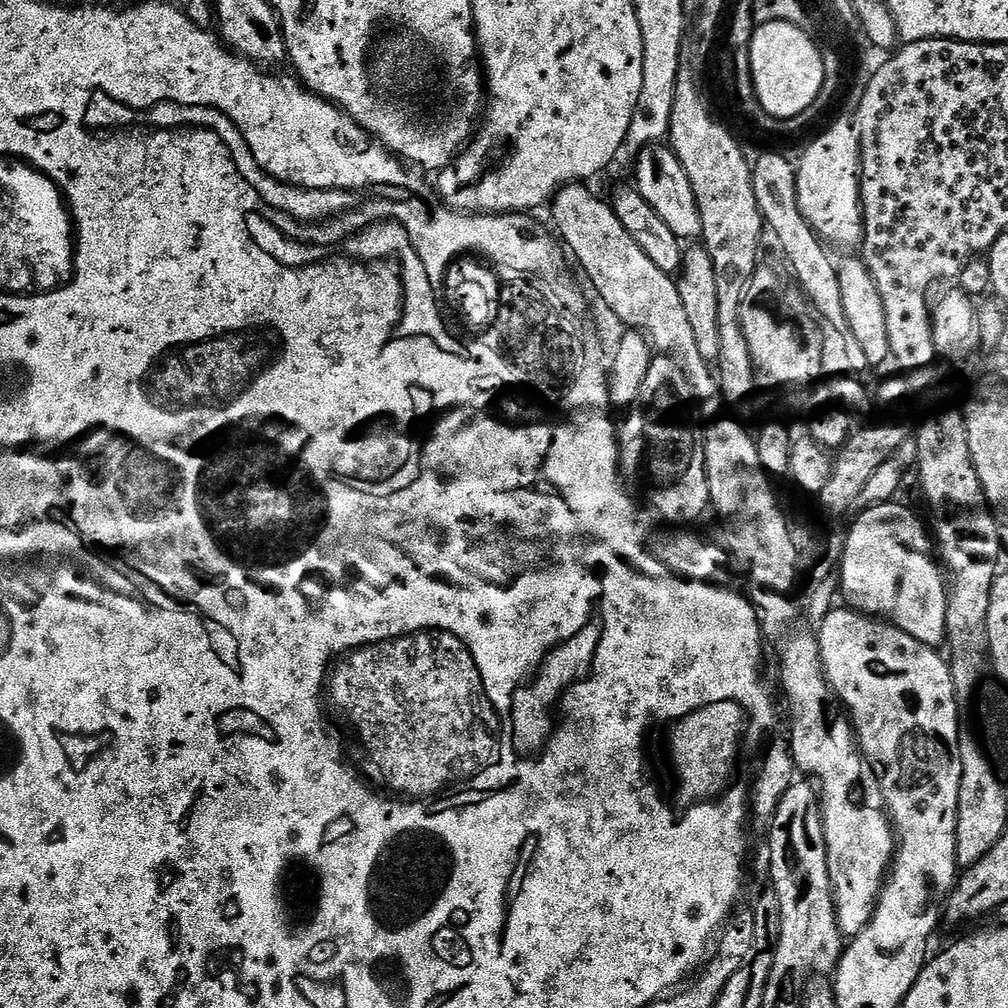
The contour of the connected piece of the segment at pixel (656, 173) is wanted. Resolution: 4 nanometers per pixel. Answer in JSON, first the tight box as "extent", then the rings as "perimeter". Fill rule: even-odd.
{"extent":[634,146,704,242],"perimeter":[[[649,146],[639,149],[636,160],[636,183],[634,188],[640,192],[657,211],[658,217],[662,218],[670,226],[670,230],[684,242],[692,240],[704,231],[700,211],[694,198],[694,186],[690,186],[690,178],[686,178],[686,170],[682,170],[682,162],[676,157],[675,152],[668,146]]]}

